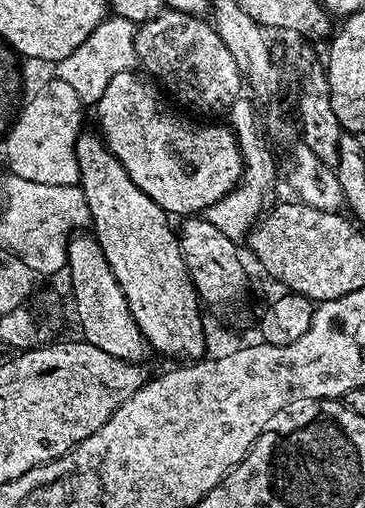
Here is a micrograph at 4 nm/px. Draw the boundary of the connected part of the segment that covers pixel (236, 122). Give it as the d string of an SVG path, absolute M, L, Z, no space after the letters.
M241 96L226 112L227 125L236 138L236 147L240 150L244 161L244 173L240 175L240 181L229 194L222 196L222 200L210 204L202 214L206 220L210 220L210 224L214 224L214 228L219 228L225 236L230 236L230 240L234 240L237 244L247 239L248 231L265 213L264 201L268 198L268 185L276 174L276 166L272 163L272 150L268 147L269 139L265 137L262 130L260 135L260 122L256 119L255 108L257 109L247 97Z

